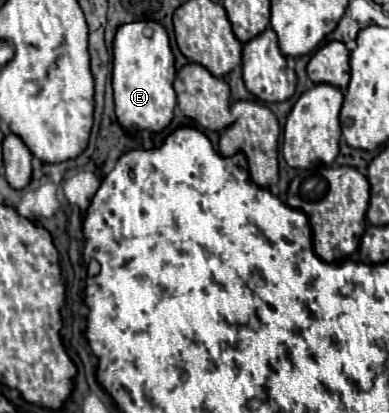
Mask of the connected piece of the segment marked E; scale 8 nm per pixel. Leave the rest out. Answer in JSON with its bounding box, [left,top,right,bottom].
[113,22,177,134]

